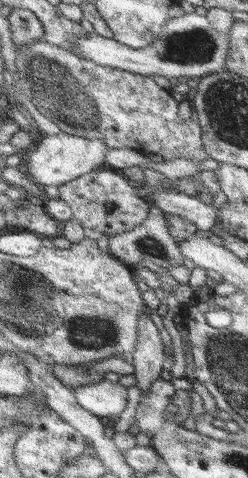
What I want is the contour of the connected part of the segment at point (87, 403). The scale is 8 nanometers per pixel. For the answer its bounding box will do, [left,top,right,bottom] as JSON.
[75,380,128,419]

